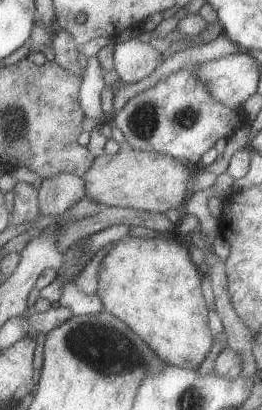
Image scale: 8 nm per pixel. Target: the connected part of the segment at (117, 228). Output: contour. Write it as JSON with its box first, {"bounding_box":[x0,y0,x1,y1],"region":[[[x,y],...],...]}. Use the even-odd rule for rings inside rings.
{"bounding_box":[40,225,129,302],"region":[[[113,225],[91,236],[73,243],[64,255],[64,262],[57,270],[56,279],[40,290],[40,296],[51,302],[61,298],[62,288],[76,279],[95,255],[95,252],[111,242],[117,242],[128,235],[129,228],[125,225]]]}

